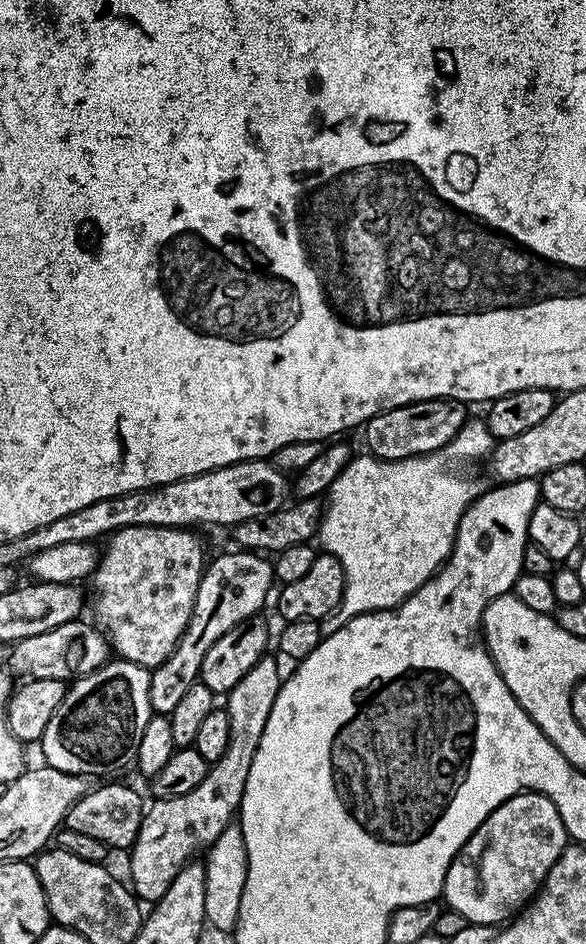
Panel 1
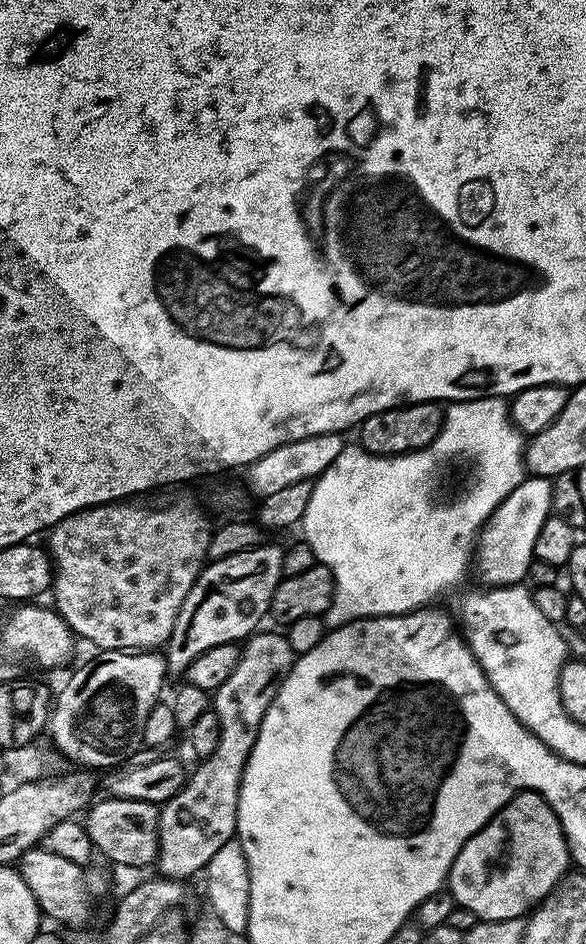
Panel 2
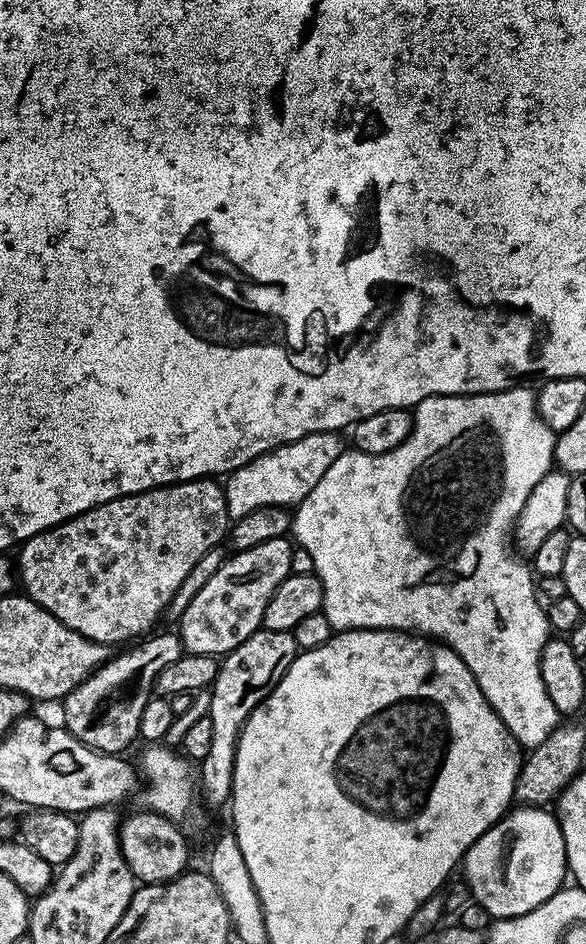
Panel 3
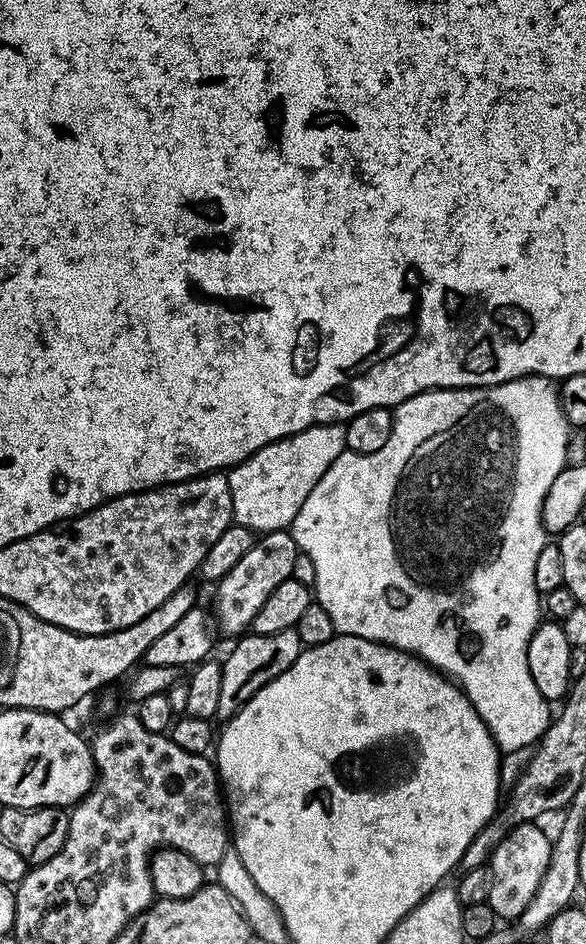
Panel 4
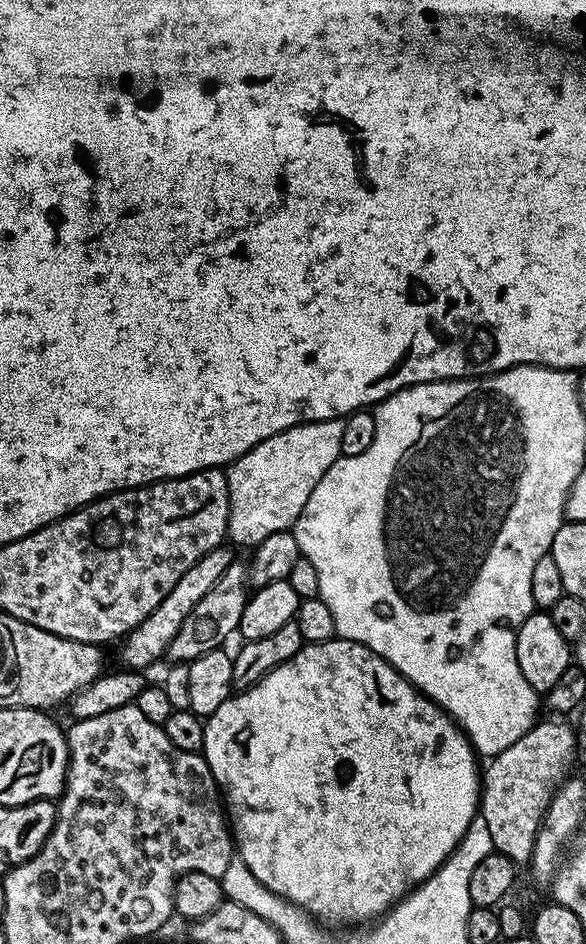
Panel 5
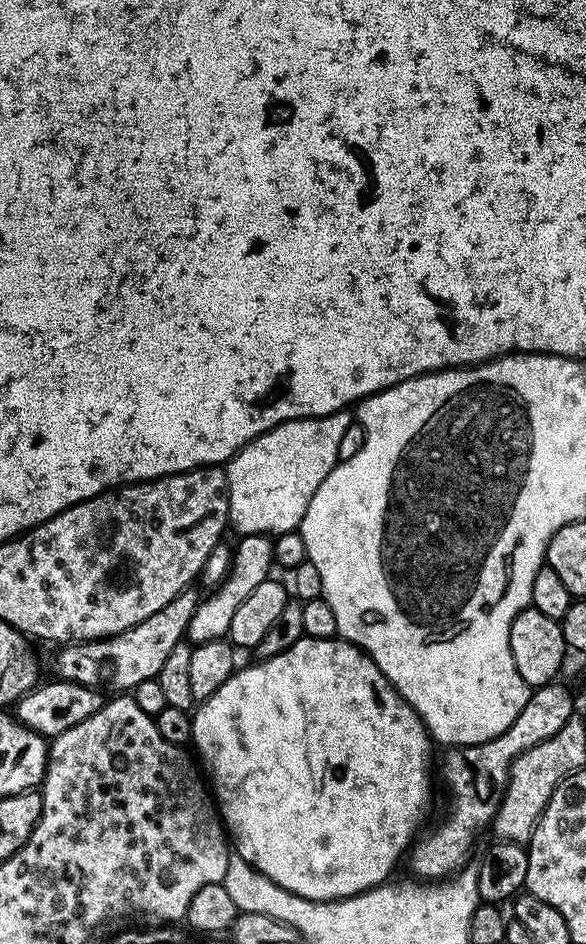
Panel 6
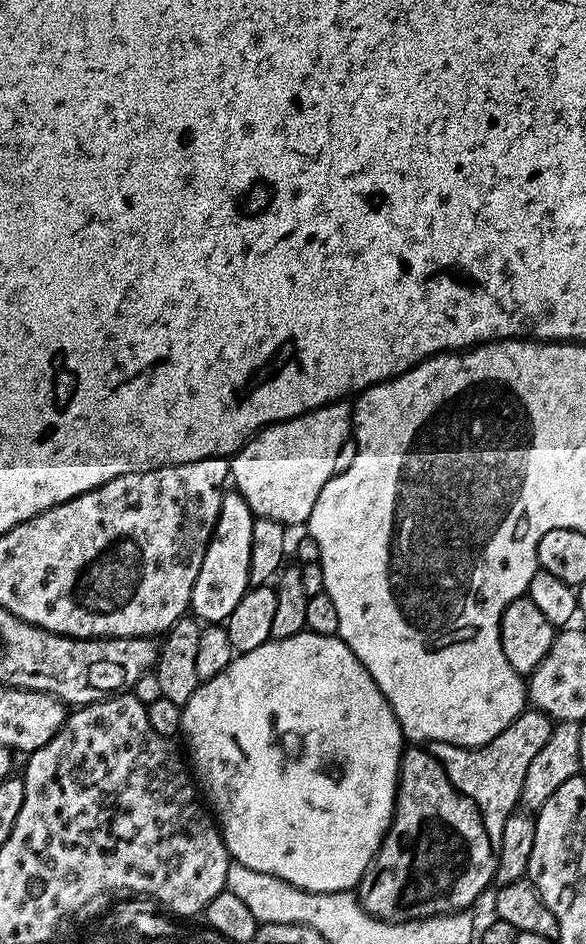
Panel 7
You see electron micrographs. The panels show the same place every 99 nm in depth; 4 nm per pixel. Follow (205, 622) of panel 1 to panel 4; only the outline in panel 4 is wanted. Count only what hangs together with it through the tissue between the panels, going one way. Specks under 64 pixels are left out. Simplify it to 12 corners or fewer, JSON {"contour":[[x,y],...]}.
{"contour":[[287,529],[261,535],[217,581],[215,627],[245,635],[299,548]]}

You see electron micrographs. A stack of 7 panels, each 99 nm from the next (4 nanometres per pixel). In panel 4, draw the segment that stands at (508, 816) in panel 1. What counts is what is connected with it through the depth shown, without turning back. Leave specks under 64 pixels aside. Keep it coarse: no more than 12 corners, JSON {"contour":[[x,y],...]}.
{"contour":[[518,825],[492,852],[488,905],[512,922],[550,866],[552,840]]}

